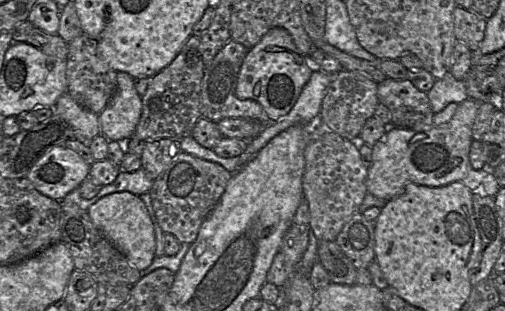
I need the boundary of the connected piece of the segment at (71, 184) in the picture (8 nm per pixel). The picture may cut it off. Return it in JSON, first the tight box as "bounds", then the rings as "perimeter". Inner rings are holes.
{"bounds":[26,146,90,202],"perimeter":[[[55,146],[36,161],[26,178],[41,194],[61,202],[89,177],[90,167],[78,153]]]}

